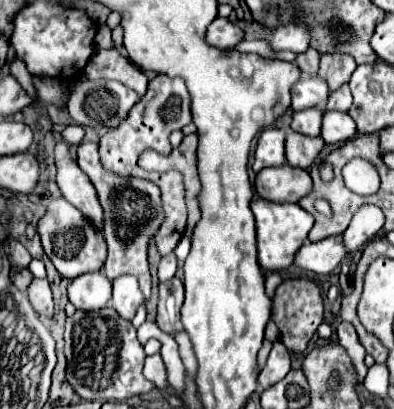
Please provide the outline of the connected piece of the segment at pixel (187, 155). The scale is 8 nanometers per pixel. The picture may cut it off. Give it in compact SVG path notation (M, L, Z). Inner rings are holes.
M187 135L179 147L175 147L169 155L171 169L179 171L183 175L183 185L185 185L185 203L189 209L189 219L187 219L187 229L191 231L199 217L201 211L197 207L197 195L199 195L199 179L197 179L197 135Z

